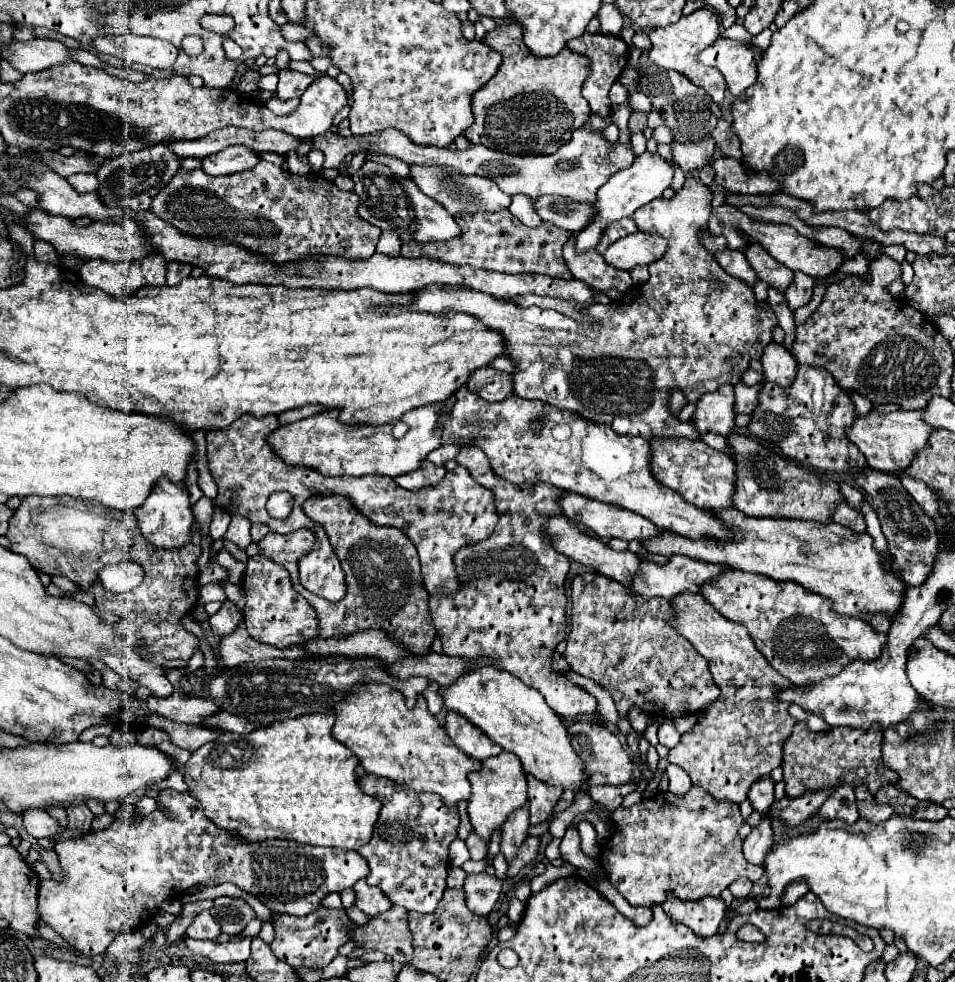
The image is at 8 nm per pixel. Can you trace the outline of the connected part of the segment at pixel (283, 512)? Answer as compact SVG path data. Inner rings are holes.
M274 492L268 498L266 510L268 510L268 514L272 518L286 518L292 512L292 504L294 504L292 494L288 494L288 492Z

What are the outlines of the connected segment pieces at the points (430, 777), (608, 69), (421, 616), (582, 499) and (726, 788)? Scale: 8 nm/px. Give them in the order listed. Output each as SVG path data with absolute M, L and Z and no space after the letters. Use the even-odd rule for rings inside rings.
M372 684L364 692L356 692L348 704L334 708L336 724L332 734L336 740L346 744L360 760L368 774L384 776L400 786L416 792L434 792L444 804L458 806L462 800L470 800L468 774L480 770L480 762L464 756L452 740L448 740L438 720L428 712L426 700L420 696L414 710L408 710L404 696L388 684Z
M584 32L582 36L570 40L566 46L570 50L576 50L576 52L584 54L590 60L590 74L588 74L586 82L582 84L582 96L588 100L592 114L596 114L600 118L606 118L612 112L608 90L616 82L616 78L622 74L622 70L626 68L626 64L628 64L628 46L624 44L624 40L620 36L602 34L602 32L598 32L598 34Z
M336 494L308 498L304 502L304 512L314 522L322 524L326 534L330 536L330 544L342 562L342 568L346 574L346 586L348 586L346 596L340 602L328 602L324 598L310 594L308 590L296 590L312 604L312 608L316 608L316 614L320 620L320 634L322 636L348 636L352 632L380 628L380 630L386 630L390 636L394 634L398 640L404 640L404 644L408 648L412 648L412 652L416 652L416 654L430 652L432 640L436 636L436 628L434 628L434 622L432 622L430 610L428 610L428 592L424 592L424 588L422 588L418 552L416 552L414 544L410 542L410 538L402 530L396 530L394 527L375 526L369 520L364 520L364 516L360 516L352 508L352 504L348 504L348 500L344 500L342 496L336 496ZM360 532L364 532L364 544L368 544L368 548L364 548L364 552L360 552Z
M566 494L560 506L568 518L580 520L600 538L622 538L642 542L662 534L660 528L656 528L650 520L642 518L640 514L586 496Z
M680 594L676 596L676 604L672 604L672 608L676 610L676 620L672 622L672 626L708 660L710 672L720 688L720 698L708 710L704 710L704 718L690 732L682 734L678 746L668 752L668 762L684 768L684 772L692 780L692 786L704 788L714 800L740 804L746 800L748 788L756 780L768 776L774 768L782 764L782 746L790 736L795 720L788 713L790 704L778 700L778 692L792 688L792 684L788 678L780 676L774 668L770 668L762 652L756 650L754 640L748 636L748 630L720 616L712 608L712 604L702 598L702 594Z

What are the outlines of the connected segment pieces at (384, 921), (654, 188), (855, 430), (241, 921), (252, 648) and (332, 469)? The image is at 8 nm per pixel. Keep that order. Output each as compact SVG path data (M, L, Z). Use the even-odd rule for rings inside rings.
M392 906L388 912L374 918L368 926L356 928L354 940L358 942L358 950L350 954L350 958L360 958L372 948L382 950L386 956L402 964L408 964L414 956L408 910L400 906Z
M644 152L642 156L638 156L630 168L612 174L610 180L602 188L598 188L598 192L596 192L596 200L592 204L592 212L594 212L592 220L586 224L584 230L580 230L574 236L576 252L582 254L588 250L596 250L600 236L604 234L604 228L608 228L616 220L622 220L624 216L632 216L638 208L660 198L662 192L666 188L670 188L672 176L674 176L674 172L672 172L670 164L666 160L662 160L660 154L650 154L650 152Z
M872 410L866 418L856 416L856 424L852 424L852 430L848 430L848 438L866 456L870 468L880 470L880 472L888 472L888 474L902 472L914 462L916 454L926 446L930 434L932 434L930 424L926 424L922 416L924 416L924 410L920 410L920 412L896 410L890 414L876 414Z
M216 898L210 914L220 924L224 934L238 934L256 914L250 904L242 898Z
M240 626L236 632L230 636L224 636L218 646L218 660L222 666L232 668L240 666L244 662L258 662L264 658L288 658L288 660L298 660L298 658L308 658L308 652L300 652L300 646L296 648L272 648L268 644L260 644L252 636L248 636L246 628Z
M454 394L434 406L416 408L414 412L406 412L402 422L410 428L402 438L392 436L392 428L370 426L370 424L344 424L338 420L338 410L324 410L322 414L304 418L294 424L280 426L276 434L270 436L270 446L280 454L280 458L294 466L310 466L322 474L330 476L364 476L364 474L384 474L384 476L400 476L420 468L428 452L436 450L442 444L442 426L438 420L442 412L450 412L456 402Z

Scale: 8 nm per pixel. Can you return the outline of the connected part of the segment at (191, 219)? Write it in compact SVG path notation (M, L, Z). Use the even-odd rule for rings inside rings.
M260 162L252 170L228 174L228 176L208 176L202 168L180 170L172 182L156 194L152 200L152 212L162 220L168 220L180 232L200 234L200 236L222 236L244 248L262 252L268 260L276 264L296 262L296 258L306 258L314 254L334 254L344 258L370 258L376 252L376 242L382 234L374 224L360 220L356 216L356 206L360 198L354 192L342 192L334 182L326 180L318 172L308 172L304 176L292 174L274 166L272 162Z

